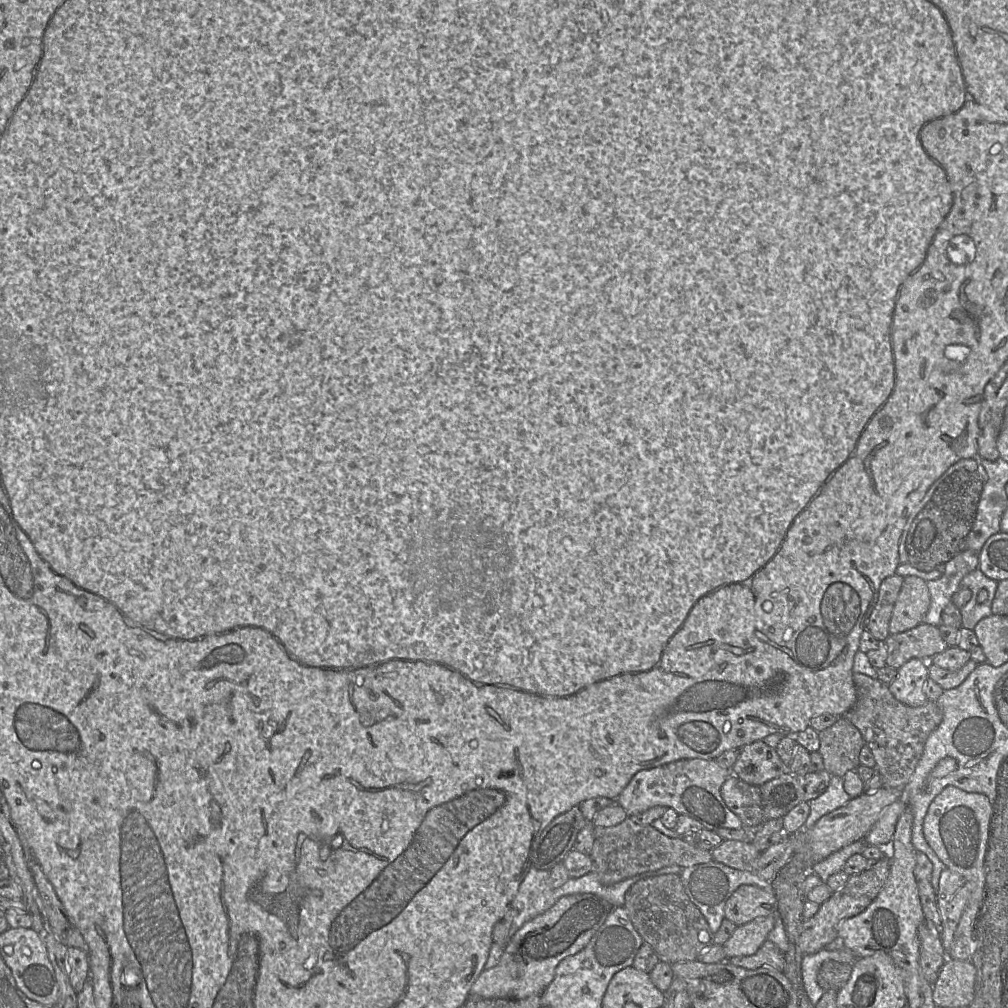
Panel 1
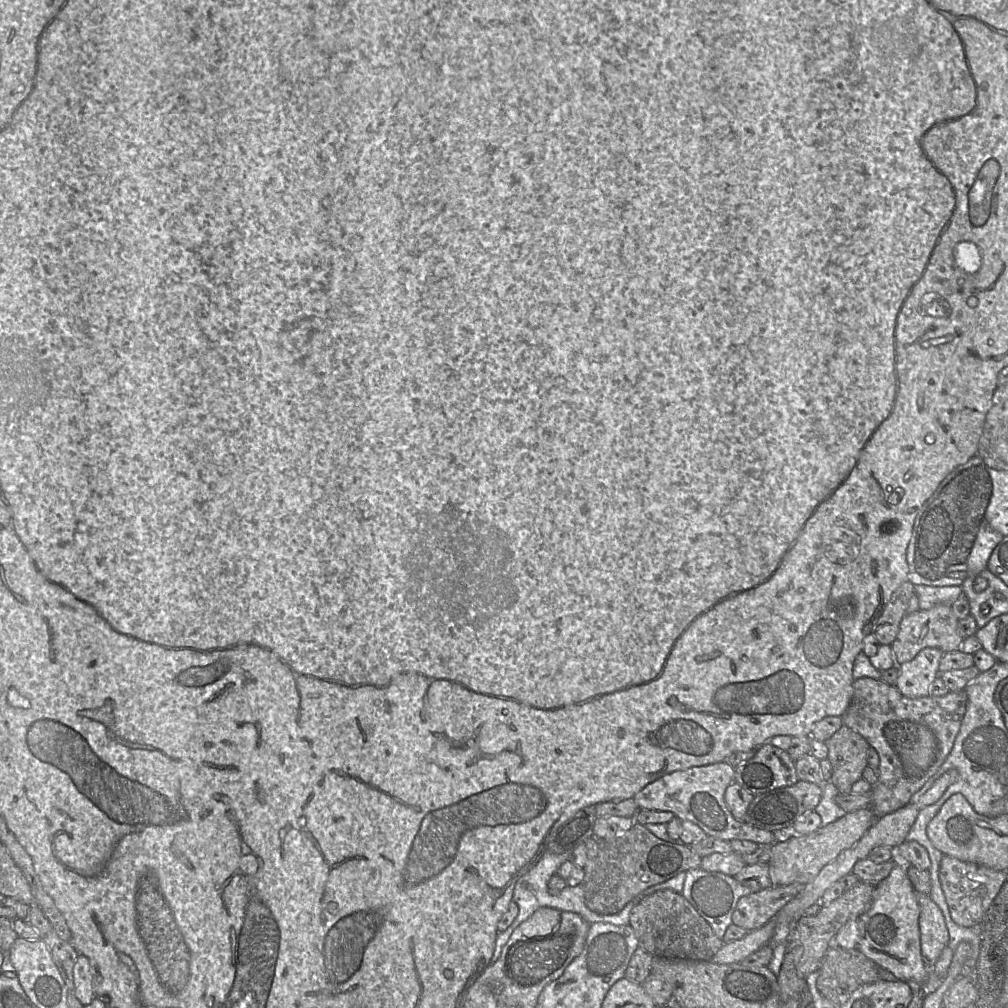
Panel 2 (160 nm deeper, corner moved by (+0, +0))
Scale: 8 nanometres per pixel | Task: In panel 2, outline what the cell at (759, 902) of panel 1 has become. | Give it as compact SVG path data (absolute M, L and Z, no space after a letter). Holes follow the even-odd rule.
M800 883L787 886L771 886L742 896L732 914L732 923L748 932L763 927L802 890Z

